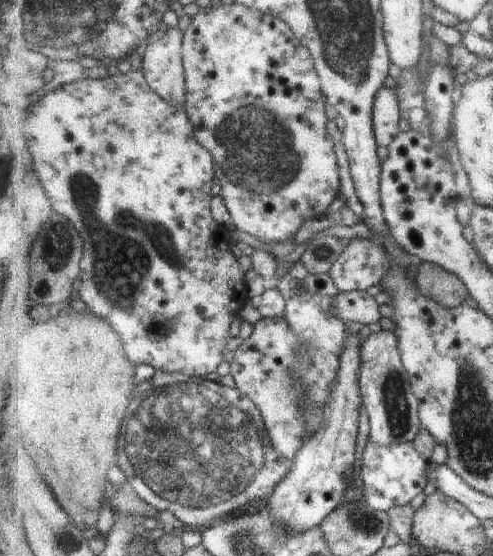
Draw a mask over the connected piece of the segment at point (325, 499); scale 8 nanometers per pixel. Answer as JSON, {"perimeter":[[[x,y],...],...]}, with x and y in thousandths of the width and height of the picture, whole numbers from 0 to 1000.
{"perimeter":[[[722,594],[708,606],[692,642],[692,667],[675,689],[675,707],[659,736],[659,764],[651,775],[621,797],[606,811],[590,840],[590,851],[562,872],[558,890],[550,894],[550,919],[582,941],[594,959],[623,959],[647,948],[667,926],[704,901],[712,869],[730,849],[724,827],[724,790],[728,790],[728,757],[732,732],[738,727],[732,689],[734,626],[732,610]]]}

